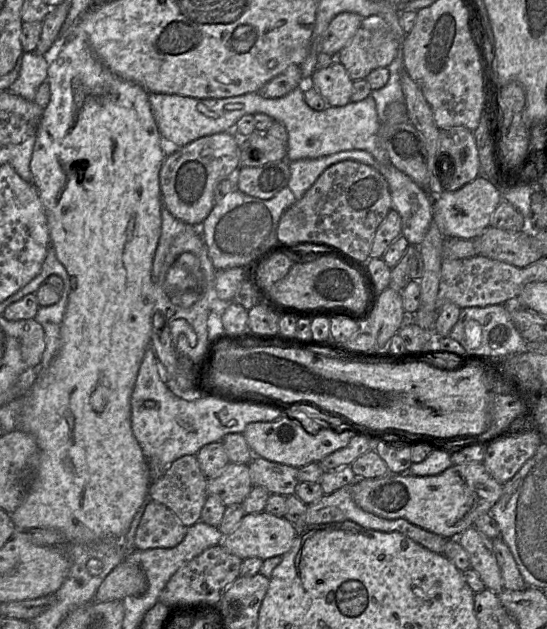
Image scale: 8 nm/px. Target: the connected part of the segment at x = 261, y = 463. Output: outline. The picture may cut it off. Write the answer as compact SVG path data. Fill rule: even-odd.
M253 457L248 464L253 486L261 486L270 494L289 496L295 493L299 481L298 468Z

